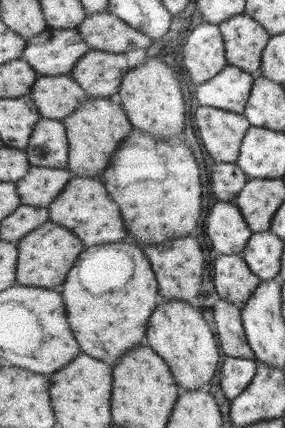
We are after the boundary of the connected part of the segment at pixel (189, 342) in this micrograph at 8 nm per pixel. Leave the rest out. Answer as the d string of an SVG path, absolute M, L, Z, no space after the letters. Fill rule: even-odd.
M177 299L161 300L151 315L148 339L148 345L171 367L176 383L187 391L206 388L214 379L214 373L218 371L220 363L218 341L196 304Z

